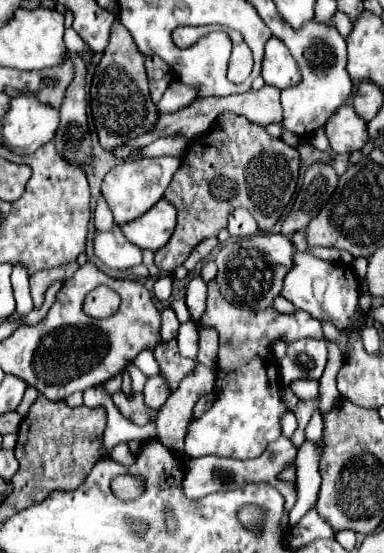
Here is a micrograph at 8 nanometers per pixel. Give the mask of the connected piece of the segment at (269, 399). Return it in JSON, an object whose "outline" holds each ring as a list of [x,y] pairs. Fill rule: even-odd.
{"outline":[[[215,280],[207,282],[207,310],[199,320],[201,326],[215,328],[219,332],[219,352],[217,352],[217,378],[215,378],[215,402],[213,406],[187,428],[185,436],[185,456],[227,456],[227,458],[255,458],[271,442],[281,436],[281,416],[287,406],[281,400],[279,368],[271,352],[271,344],[283,340],[290,344],[302,338],[325,340],[321,322],[303,310],[293,314],[279,314],[275,308],[265,308],[261,312],[241,310],[227,302]],[[235,338],[237,348],[229,348],[227,340]]]}

